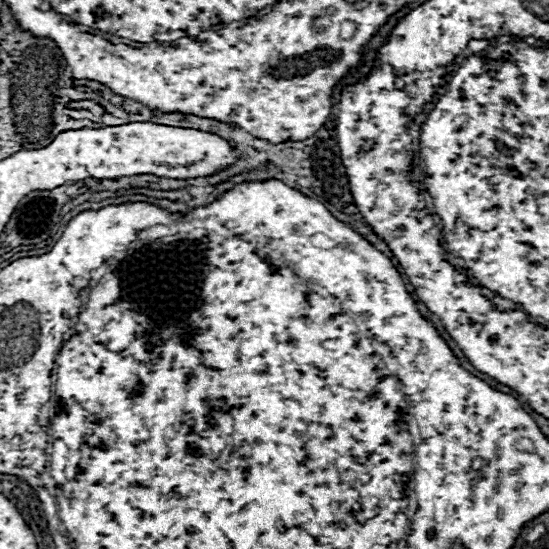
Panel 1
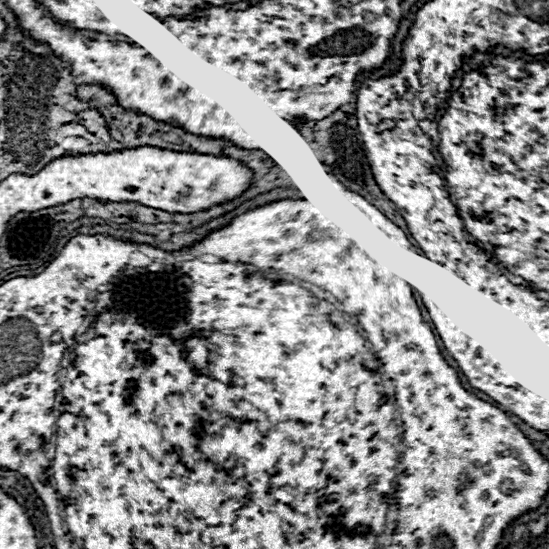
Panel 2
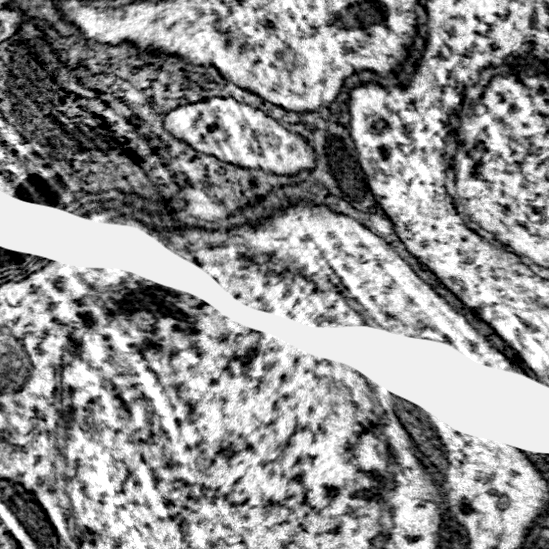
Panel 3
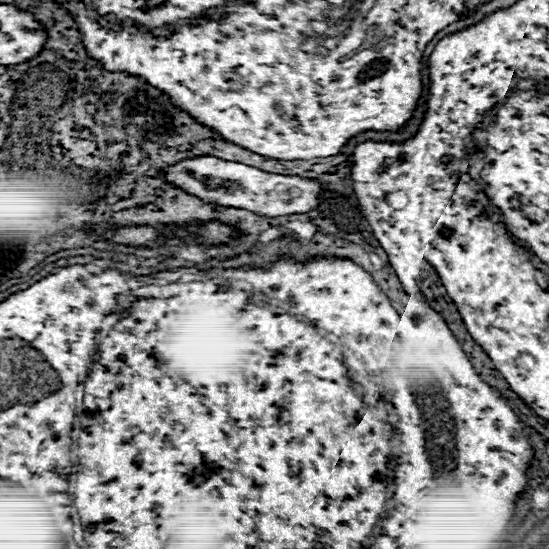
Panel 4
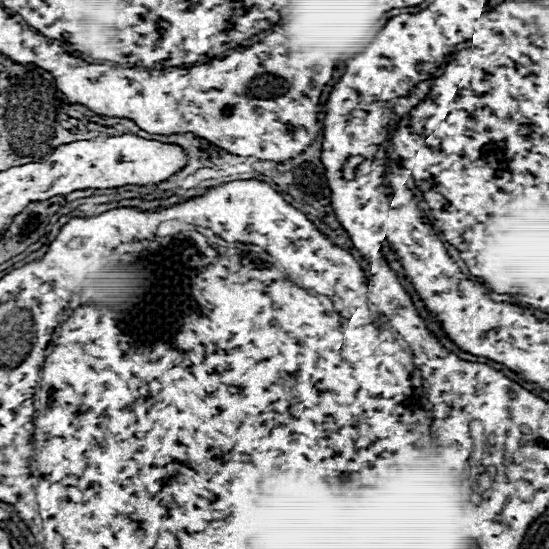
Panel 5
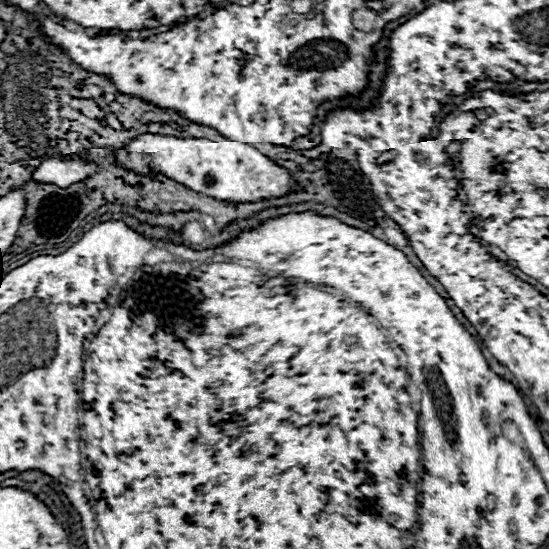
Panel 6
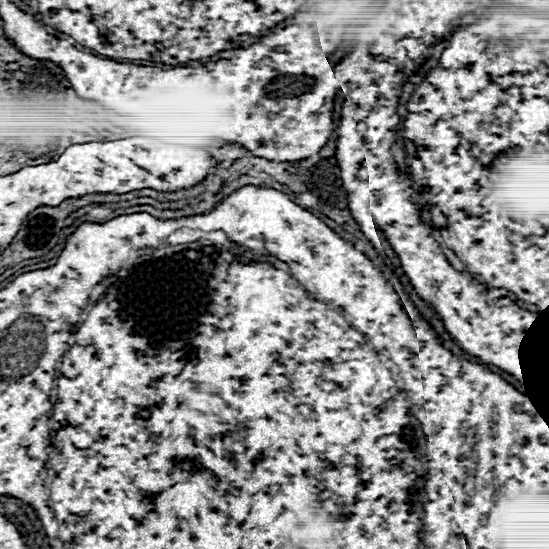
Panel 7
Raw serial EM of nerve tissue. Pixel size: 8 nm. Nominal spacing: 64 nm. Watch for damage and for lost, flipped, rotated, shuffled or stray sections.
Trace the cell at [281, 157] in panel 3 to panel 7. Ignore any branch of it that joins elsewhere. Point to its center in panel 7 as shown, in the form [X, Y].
[139, 163]

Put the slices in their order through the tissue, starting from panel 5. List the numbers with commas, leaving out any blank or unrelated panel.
5, 7, 1, 2, 6, 3, 4

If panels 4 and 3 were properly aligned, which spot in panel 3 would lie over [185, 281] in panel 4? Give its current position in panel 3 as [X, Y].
[203, 255]

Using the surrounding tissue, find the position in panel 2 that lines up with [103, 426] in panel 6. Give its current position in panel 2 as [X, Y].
[82, 427]

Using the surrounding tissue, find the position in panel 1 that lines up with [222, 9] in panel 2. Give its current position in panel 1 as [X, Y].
[200, 31]

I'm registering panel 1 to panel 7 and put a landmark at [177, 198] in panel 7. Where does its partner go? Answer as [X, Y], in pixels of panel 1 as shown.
[173, 180]

